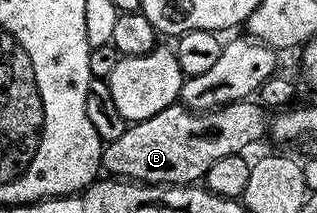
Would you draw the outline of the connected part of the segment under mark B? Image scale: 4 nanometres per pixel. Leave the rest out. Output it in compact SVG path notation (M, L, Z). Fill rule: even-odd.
M252 99L199 113L173 105L154 113L154 117L146 117L146 121L131 124L122 137L107 144L102 151L102 167L109 176L137 183L196 185L214 161L247 152L247 147L266 135L269 127L269 112Z

